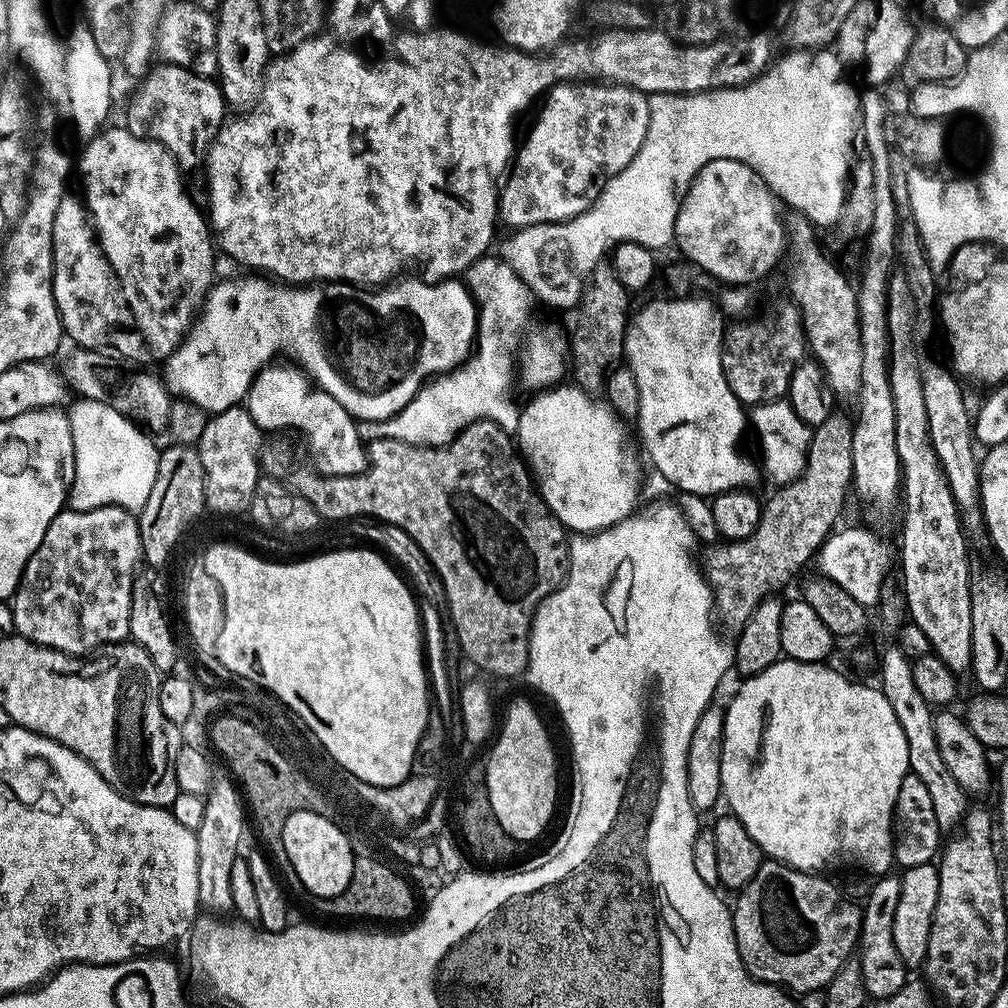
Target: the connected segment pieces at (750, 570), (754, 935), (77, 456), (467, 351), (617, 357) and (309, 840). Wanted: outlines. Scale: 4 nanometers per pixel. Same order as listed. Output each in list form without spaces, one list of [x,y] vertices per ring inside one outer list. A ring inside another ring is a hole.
[[[833,414],[826,418],[826,422],[815,425],[812,428],[812,441],[808,447],[808,457],[804,459],[804,469],[796,480],[777,487],[776,493],[769,500],[763,501],[758,518],[758,526],[754,534],[750,534],[744,540],[731,542],[717,542],[705,547],[704,560],[702,556],[702,571],[704,579],[712,587],[714,612],[719,623],[728,628],[740,630],[744,623],[754,613],[760,600],[779,593],[783,584],[792,580],[792,575],[811,561],[823,546],[825,540],[832,535],[837,527],[836,519],[844,508],[844,498],[850,494],[852,482],[852,426],[853,421],[840,414]]]
[[[765,859],[758,866],[758,874],[754,874],[754,878],[750,878],[750,882],[739,889],[737,896],[740,897],[736,900],[736,908],[734,904],[731,909],[732,929],[744,969],[755,980],[775,984],[792,994],[819,993],[857,951],[860,942],[861,905],[851,904],[828,878],[824,874],[803,872],[777,860]]]
[[[83,398],[67,409],[74,438],[74,474],[66,497],[71,511],[81,512],[98,506],[116,504],[133,514],[139,513],[150,498],[154,478],[158,474],[161,449],[151,435],[130,418],[118,414],[106,402]]]
[[[248,274],[245,280],[224,280],[221,284],[220,281],[213,283],[212,291],[209,292],[202,311],[197,315],[192,327],[188,329],[188,335],[172,351],[172,355],[163,365],[162,375],[165,384],[168,386],[168,391],[173,397],[189,400],[198,406],[202,406],[202,410],[209,414],[237,407],[247,397],[257,374],[273,363],[279,357],[276,356],[279,352],[285,352],[286,355],[293,356],[293,358],[288,358],[299,365],[317,388],[321,388],[326,394],[330,394],[330,398],[334,398],[334,402],[338,402],[338,406],[345,408],[357,421],[388,420],[394,414],[398,414],[398,410],[402,410],[402,406],[406,406],[406,402],[413,400],[429,380],[442,376],[445,372],[451,372],[453,368],[459,368],[472,355],[478,335],[478,305],[473,300],[472,293],[459,279],[444,278],[439,282],[429,282],[427,279],[424,279],[425,281],[404,279],[408,278],[400,278],[395,282],[389,282],[377,288],[343,282],[289,286],[283,282],[273,282],[271,279],[261,278],[256,274]]]
[[[608,262],[597,264],[578,305],[580,317],[576,329],[570,332],[570,372],[576,375],[575,383],[586,392],[599,393],[599,388],[601,391],[605,387],[608,373],[625,359],[630,319],[628,296],[630,290],[621,282],[615,267]]]
[[[295,812],[284,820],[280,831],[280,841],[284,847],[284,857],[296,864],[296,872],[304,876],[304,884],[312,892],[324,892],[324,901],[342,894],[350,886],[356,856],[352,852],[349,833],[343,832],[334,822],[313,812]]]

